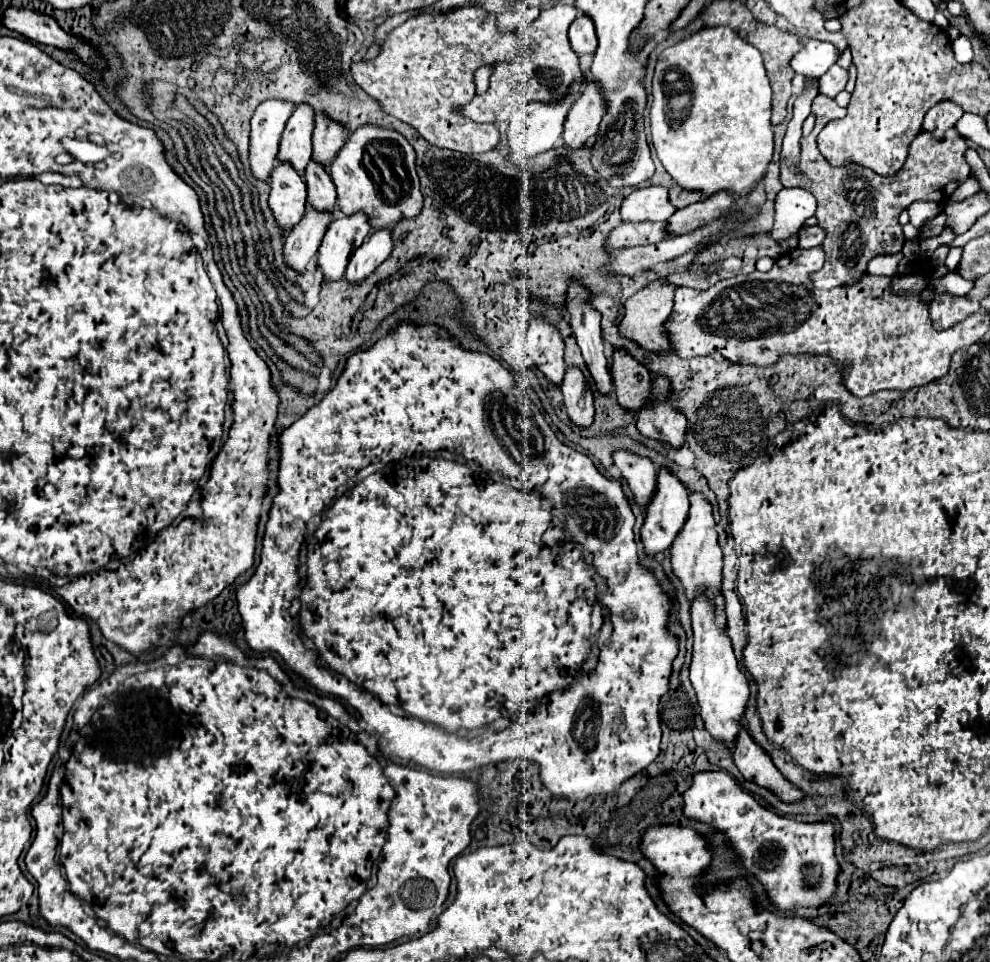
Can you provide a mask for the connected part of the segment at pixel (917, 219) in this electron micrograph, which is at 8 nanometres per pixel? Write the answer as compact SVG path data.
M914 202L912 208L908 208L910 224L922 226L928 220L936 218L940 212L942 212L942 204L938 204L938 202Z

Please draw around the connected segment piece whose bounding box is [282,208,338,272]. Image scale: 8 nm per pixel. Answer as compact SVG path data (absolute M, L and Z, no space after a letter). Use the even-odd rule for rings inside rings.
M306 208L306 214L300 220L300 224L296 224L284 240L282 254L286 266L296 272L304 272L306 264L316 256L316 250L320 246L320 240L324 238L328 224L336 218L338 214L316 212L312 208Z

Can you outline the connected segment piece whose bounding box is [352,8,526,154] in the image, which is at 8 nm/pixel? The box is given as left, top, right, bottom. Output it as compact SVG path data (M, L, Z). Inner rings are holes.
M484 8L418 14L388 34L378 58L372 62L354 62L352 76L386 114L416 128L428 144L462 154L478 154L498 144L498 128L494 124L478 124L458 112L474 96L472 74L484 64L496 64L524 54L524 46L516 32L498 32L496 16Z

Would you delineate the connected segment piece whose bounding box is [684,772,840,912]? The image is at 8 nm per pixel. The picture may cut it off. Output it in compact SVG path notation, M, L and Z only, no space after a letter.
M698 772L684 794L684 814L716 826L742 856L744 868L768 890L770 902L788 912L794 906L820 906L836 892L840 866L834 856L834 824L798 824L752 802L726 772Z

